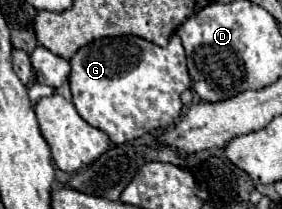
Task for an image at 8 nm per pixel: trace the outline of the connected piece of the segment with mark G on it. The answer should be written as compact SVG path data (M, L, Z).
M177 34L165 48L139 36L93 40L69 60L69 84L79 116L109 134L113 144L129 142L157 128L169 128L181 116L181 94L191 86L185 50Z

